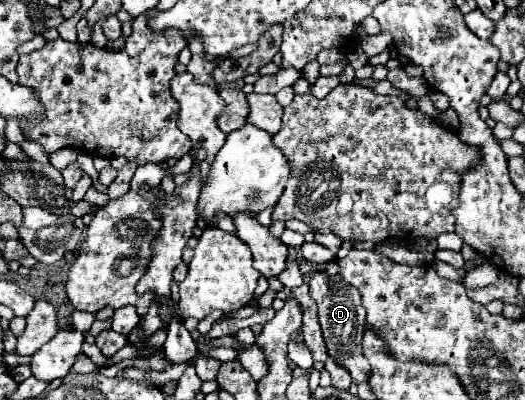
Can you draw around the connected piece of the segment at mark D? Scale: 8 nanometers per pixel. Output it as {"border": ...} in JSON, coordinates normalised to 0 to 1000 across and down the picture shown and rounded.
{"border":[[[617,680],[598,685],[590,695],[587,715],[590,715],[590,740],[606,760],[610,815],[613,815],[613,835],[617,835],[617,855],[621,855],[629,895],[644,915],[651,915],[667,930],[670,955],[678,955],[678,960],[697,955],[705,940],[705,910],[690,885],[690,840],[693,840],[690,805],[697,800],[697,785],[693,785],[693,770],[686,760],[686,730],[674,715],[648,700],[644,685],[625,690]]]}

